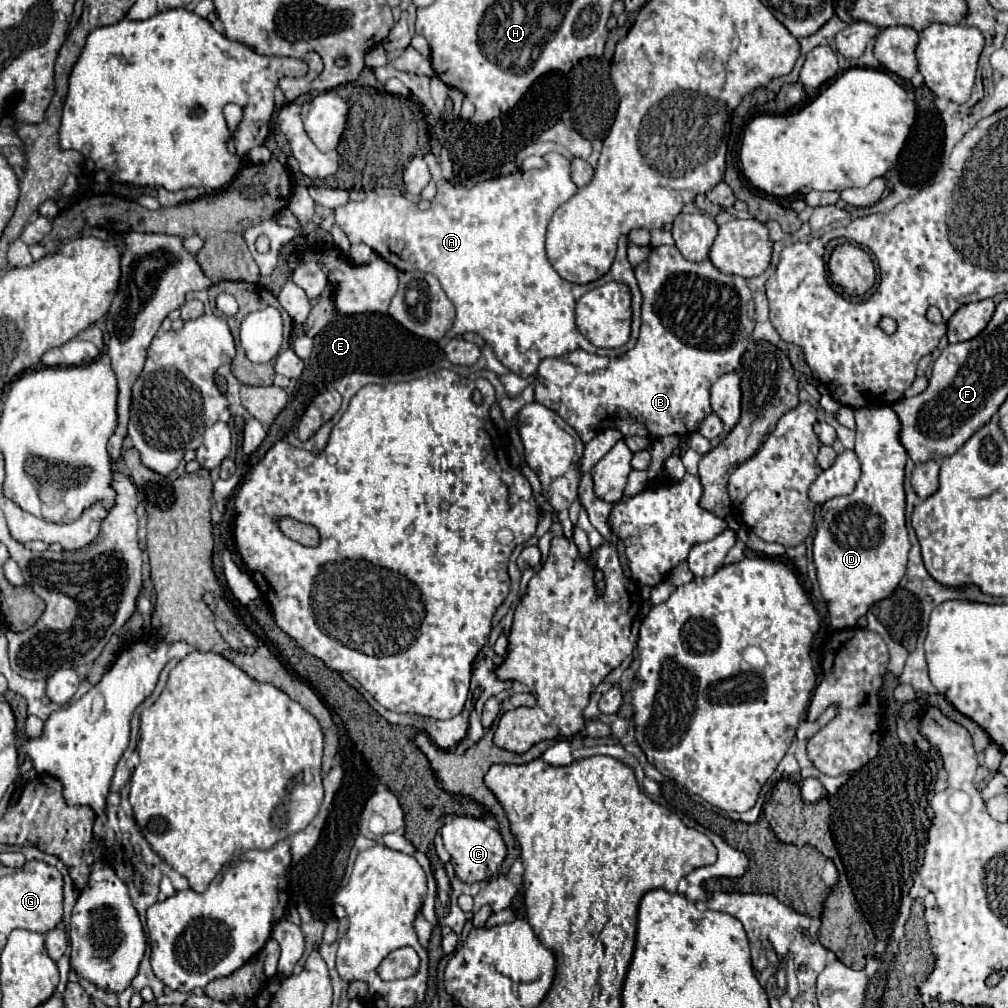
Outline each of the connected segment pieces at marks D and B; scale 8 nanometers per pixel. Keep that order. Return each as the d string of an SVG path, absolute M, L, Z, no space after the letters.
M862 407L856 409L856 455L860 459L862 475L856 489L850 495L842 495L826 501L820 519L816 517L814 537L814 563L818 569L818 581L824 601L830 611L830 625L834 629L850 629L866 611L892 595L900 579L906 573L906 561L910 553L910 539L906 531L906 495L904 495L904 467L908 453L898 441L902 423L892 407Z
M662 245L662 247L656 247L652 249L650 257L646 261L642 261L638 267L636 267L636 279L638 279L638 285L640 285L640 291L644 295L644 305L642 305L642 327L640 327L640 337L636 341L636 347L630 349L628 353L620 355L620 357L600 357L600 355L592 355L592 353L586 353L586 351L572 351L564 357L556 357L556 359L544 359L538 367L538 375L536 375L536 401L546 405L548 409L556 411L570 427L576 429L576 433L580 435L580 439L584 443L588 443L598 431L604 431L604 429L618 429L624 437L632 437L632 435L642 435L642 437L648 437L648 439L658 439L658 437L664 437L664 435L672 435L672 433L680 433L680 435L686 435L686 433L692 433L696 431L698 423L712 413L710 409L710 387L712 383L724 375L724 373L732 373L740 367L740 359L742 359L742 353L746 351L748 347L748 341L750 341L750 335L754 331L754 323L756 323L756 317L754 317L754 301L750 297L750 289L746 285L746 279L744 277L738 277L738 275L726 275L722 271L718 271L710 261L688 261L682 257L682 253L678 253L676 247L668 247L668 245Z

